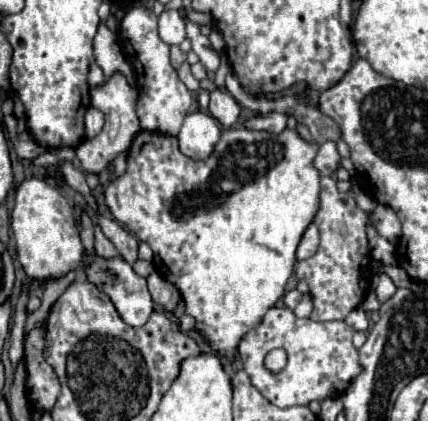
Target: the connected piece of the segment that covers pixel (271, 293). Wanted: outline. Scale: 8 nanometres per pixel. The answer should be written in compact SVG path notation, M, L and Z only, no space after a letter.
M234 127L234 129L224 129L220 141L216 143L212 155L208 161L194 161L186 155L182 155L182 151L178 149L178 139L172 135L164 135L164 133L156 133L156 131L140 131L130 149L128 149L128 169L122 177L114 179L104 195L106 195L106 205L112 211L114 219L126 227L130 233L134 233L140 241L146 241L150 245L150 249L154 251L154 267L156 271L170 281L172 285L176 285L176 289L182 295L184 307L186 307L186 315L196 319L196 331L204 337L204 341L222 357L226 357L228 361L236 359L238 353L238 343L242 341L242 335L246 335L246 331L250 331L250 327L258 327L258 323L262 321L262 315L266 315L266 311L276 305L276 301L282 299L282 295L286 293L286 281L290 279L294 271L296 263L296 253L298 243L302 239L304 233L312 223L316 211L318 211L318 193L320 193L320 173L312 167L312 161L318 153L318 145L316 143L306 143L296 131L292 129L284 129L282 133L268 133L268 131L256 131L256 129L248 129L248 127Z

